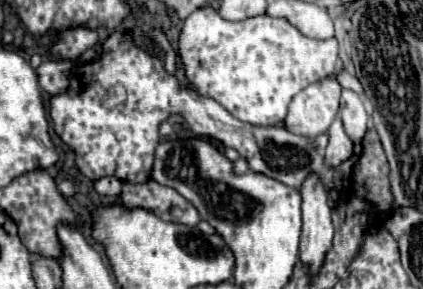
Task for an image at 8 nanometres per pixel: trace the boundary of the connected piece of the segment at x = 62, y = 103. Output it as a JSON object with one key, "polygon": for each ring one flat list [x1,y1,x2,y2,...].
{"polygon":[[112,33,104,41,102,59,78,65,70,75,70,91,50,99,54,131,74,149,78,169,92,181,114,175,130,183,144,183,152,171,154,149,160,139,158,127,170,113,182,115,196,135,236,149,254,173,272,177,288,187,300,189,310,175,320,177,328,189,340,179,338,169,324,163,312,139,294,135,284,125,258,127,242,123,214,99,198,95,192,87,180,87,178,79,164,71,160,59,144,53,124,33]]}

